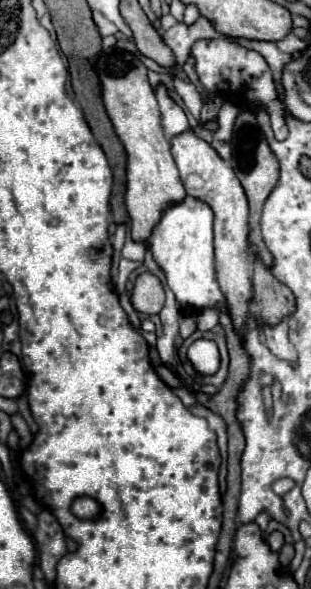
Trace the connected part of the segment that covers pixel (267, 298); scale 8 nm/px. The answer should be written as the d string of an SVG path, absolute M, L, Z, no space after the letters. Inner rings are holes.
M259 259L255 261L253 269L253 289L255 289L255 305L261 313L261 319L267 325L275 325L277 321L285 319L295 309L293 293L289 287L281 285L269 267L265 267Z

